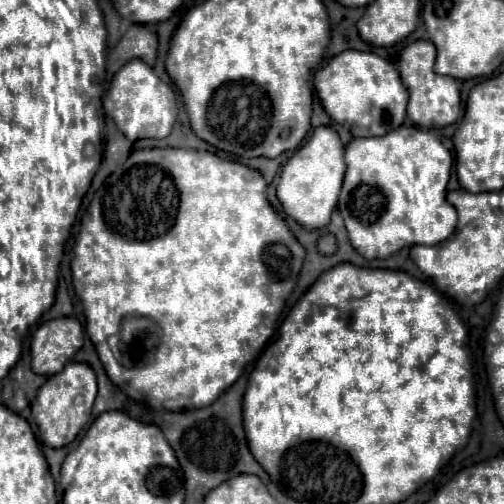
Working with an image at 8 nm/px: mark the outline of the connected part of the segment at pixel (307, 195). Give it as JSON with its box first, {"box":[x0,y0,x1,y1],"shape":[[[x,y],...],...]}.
{"box":[277,125,345,229],"shape":[[[329,125],[317,127],[313,135],[305,141],[305,145],[295,151],[295,155],[285,163],[281,171],[281,179],[277,183],[277,197],[283,203],[285,213],[297,219],[305,229],[325,227],[329,223],[331,211],[337,205],[343,173],[345,173],[343,143],[337,131]]]}

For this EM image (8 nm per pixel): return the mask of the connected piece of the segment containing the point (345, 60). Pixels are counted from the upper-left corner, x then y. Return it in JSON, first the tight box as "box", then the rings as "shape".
{"box":[315,49,407,137],"shape":[[[347,49],[335,55],[325,67],[315,73],[315,91],[329,117],[351,131],[353,137],[385,135],[405,121],[407,87],[401,81],[395,65],[375,53]]]}

